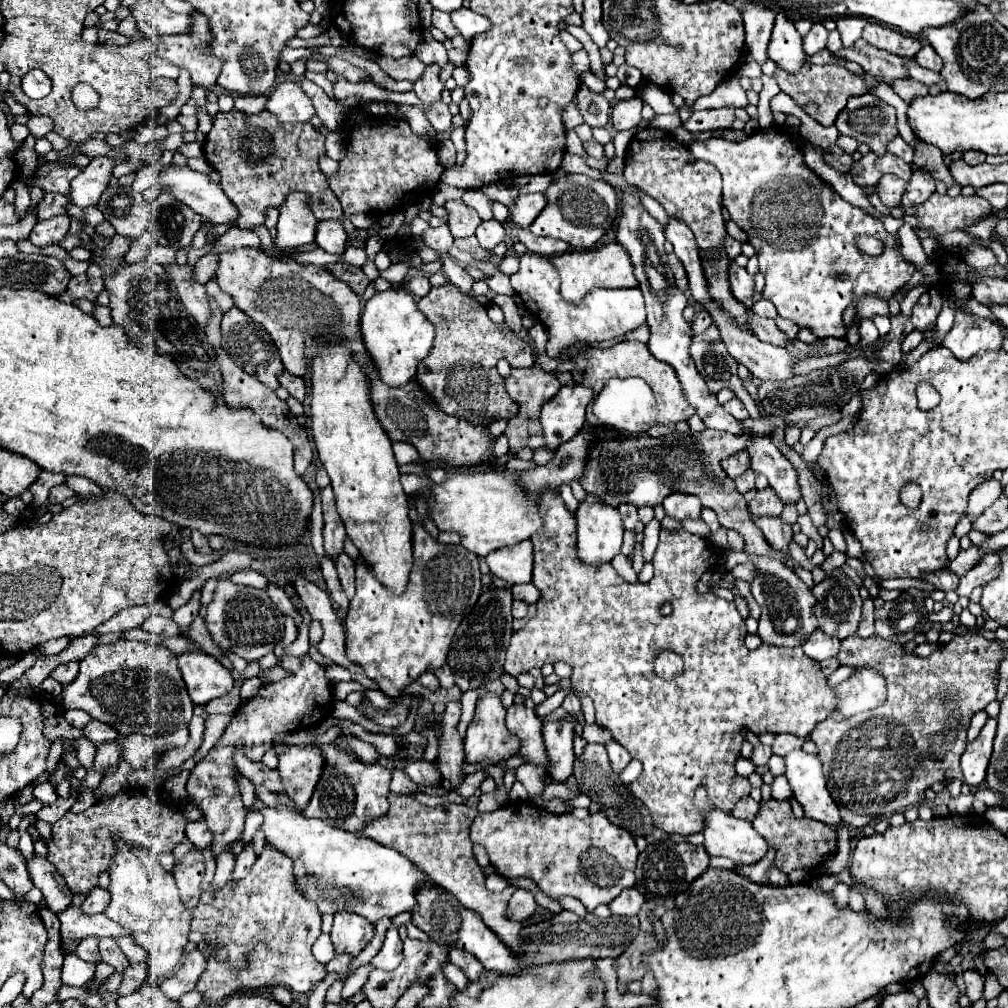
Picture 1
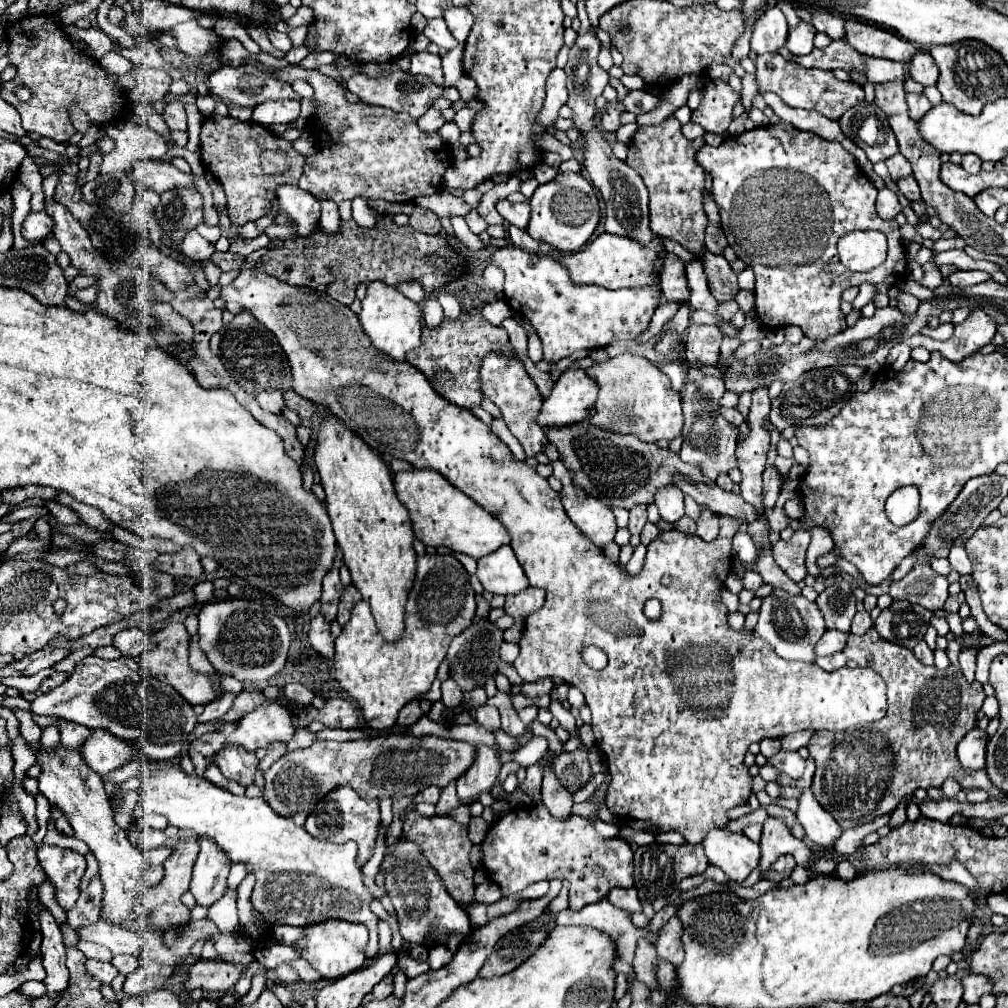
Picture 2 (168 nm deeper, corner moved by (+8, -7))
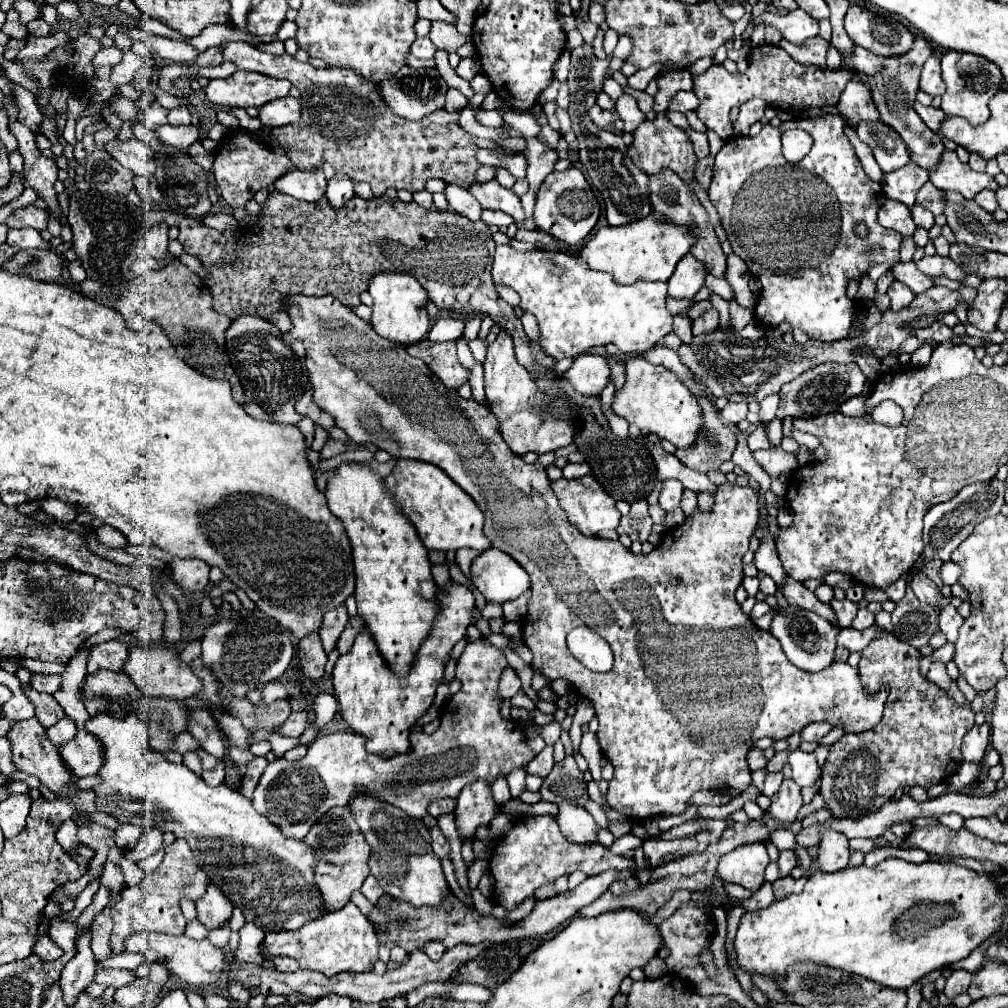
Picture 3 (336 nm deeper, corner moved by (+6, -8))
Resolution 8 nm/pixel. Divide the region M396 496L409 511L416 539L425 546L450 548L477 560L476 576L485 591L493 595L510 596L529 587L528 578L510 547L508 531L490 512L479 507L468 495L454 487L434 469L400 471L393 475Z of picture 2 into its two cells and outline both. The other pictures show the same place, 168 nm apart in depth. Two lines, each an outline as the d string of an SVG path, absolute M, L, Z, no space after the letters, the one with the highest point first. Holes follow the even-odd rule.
M434 469L400 471L393 475L393 483L398 500L409 511L415 538L425 546L444 546L451 552L465 553L478 560L510 544L510 535L498 519Z
M509 544L499 547L494 553L489 553L478 559L477 566L478 569L475 573L477 578L480 580L484 590L493 595L510 596L515 593L521 593L521 591L529 587L528 578Z

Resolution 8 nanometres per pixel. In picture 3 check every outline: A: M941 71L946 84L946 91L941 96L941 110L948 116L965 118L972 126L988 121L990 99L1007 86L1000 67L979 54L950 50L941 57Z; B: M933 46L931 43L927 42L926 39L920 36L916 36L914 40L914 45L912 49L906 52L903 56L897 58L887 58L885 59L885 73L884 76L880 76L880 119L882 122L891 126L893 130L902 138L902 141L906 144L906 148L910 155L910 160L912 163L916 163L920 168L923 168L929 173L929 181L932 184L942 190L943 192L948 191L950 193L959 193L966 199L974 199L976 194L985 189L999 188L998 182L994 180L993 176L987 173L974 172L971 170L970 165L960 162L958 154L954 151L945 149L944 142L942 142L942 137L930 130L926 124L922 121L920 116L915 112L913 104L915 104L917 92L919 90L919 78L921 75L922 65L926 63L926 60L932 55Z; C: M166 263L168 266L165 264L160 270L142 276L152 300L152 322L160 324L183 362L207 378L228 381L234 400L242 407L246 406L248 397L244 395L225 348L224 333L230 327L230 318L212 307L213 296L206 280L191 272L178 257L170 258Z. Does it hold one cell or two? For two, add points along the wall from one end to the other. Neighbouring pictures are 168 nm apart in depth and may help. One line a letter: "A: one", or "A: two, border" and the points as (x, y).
A: one
B: two, border (944, 148), (938, 163), (931, 173)
C: one

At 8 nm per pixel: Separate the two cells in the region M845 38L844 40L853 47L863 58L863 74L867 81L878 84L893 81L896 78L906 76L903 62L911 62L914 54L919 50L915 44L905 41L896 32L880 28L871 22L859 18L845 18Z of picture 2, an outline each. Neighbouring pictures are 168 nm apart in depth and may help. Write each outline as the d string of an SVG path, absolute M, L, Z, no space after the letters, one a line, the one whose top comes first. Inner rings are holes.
M845 18L844 40L858 53L896 62L911 62L919 50L896 32L859 18Z
M861 54L863 58L863 74L867 81L878 84L893 81L896 78L906 76L903 62L881 59L870 55Z

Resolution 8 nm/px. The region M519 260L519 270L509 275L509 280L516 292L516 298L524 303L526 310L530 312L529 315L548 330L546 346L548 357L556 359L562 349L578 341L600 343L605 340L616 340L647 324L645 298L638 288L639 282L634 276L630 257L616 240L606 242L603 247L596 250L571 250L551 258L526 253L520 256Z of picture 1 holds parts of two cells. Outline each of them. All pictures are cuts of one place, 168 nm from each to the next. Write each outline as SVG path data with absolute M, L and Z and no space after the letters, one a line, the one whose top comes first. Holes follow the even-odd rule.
M609 241L596 250L591 251L575 251L571 250L565 254L551 257L552 264L558 271L559 279L559 295L568 304L578 305L585 300L589 292L594 289L625 289L636 288L639 286L633 273L633 266L630 257L617 241Z
M526 253L520 256L519 260L519 270L509 275L509 280L516 292L516 298L524 303L526 310L530 312L529 315L548 330L546 346L548 357L556 359L562 349L578 341L600 343L605 340L616 340L647 324L645 298L640 288L598 288L589 292L580 304L568 304L559 295L561 280L551 258Z

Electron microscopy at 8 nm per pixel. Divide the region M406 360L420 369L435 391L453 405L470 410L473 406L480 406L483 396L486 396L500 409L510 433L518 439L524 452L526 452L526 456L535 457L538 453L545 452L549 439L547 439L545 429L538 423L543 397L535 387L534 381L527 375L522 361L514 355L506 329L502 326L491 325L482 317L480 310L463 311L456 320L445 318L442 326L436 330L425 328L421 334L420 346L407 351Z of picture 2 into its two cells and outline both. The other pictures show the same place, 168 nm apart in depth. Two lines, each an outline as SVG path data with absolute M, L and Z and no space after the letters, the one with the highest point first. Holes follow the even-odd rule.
M480 310L463 311L462 315L456 320L445 318L439 329L428 330L428 328L425 328L421 334L420 346L407 351L406 360L417 369L420 369L422 374L426 375L430 385L444 399L447 399L453 405L459 405L459 407L470 410L473 406L480 406L483 399L479 374L482 358L489 354L490 351L495 350L499 350L501 354L507 356L514 355L513 347L510 345L509 338L507 338L506 329L502 326L491 325L482 317Z
M499 350L490 351L482 358L479 369L483 396L486 396L498 409L510 433L518 439L526 456L535 457L538 453L545 452L547 439L545 429L538 423L540 406L543 397L535 387L534 381L527 375L526 369L518 356L507 356Z

